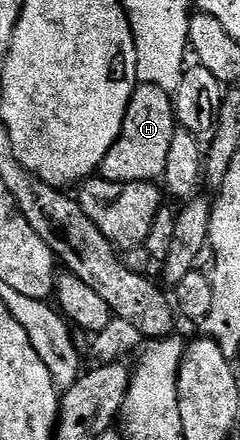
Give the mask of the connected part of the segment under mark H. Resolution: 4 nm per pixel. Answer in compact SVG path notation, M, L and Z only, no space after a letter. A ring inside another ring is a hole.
M138 84L125 115L125 123L117 143L105 155L101 166L104 181L117 181L124 185L134 181L162 178L166 171L170 143L177 128L172 94L161 87ZM157 177L157 178L155 178Z

